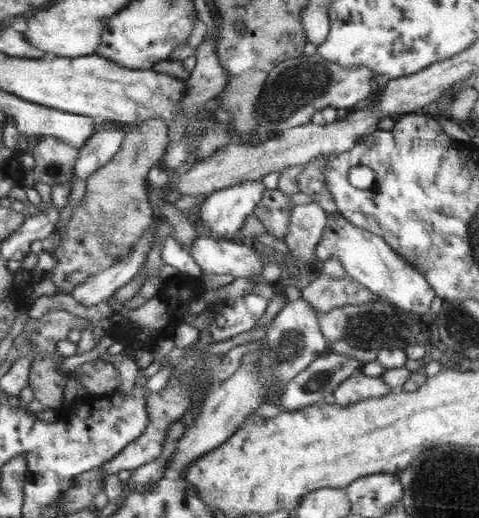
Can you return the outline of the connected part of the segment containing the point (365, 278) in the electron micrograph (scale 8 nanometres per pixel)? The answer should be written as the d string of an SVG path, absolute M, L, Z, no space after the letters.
M342 216L328 218L321 240L314 250L317 260L320 262L336 256L348 277L353 277L360 285L368 288L372 293L379 295L382 300L397 305L406 311L411 311L420 318L430 315L430 308L433 299L436 297L432 286L427 282L425 276L417 272L402 256L399 256L380 236L367 232Z

